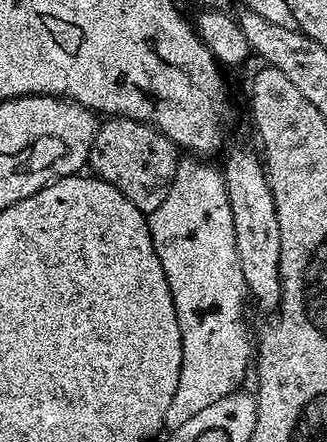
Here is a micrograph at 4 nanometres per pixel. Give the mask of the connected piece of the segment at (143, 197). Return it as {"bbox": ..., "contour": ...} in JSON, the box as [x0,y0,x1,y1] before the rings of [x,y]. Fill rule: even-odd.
{"bbox":[88,117,180,213],"contour":[[[106,117],[94,134],[88,167],[97,178],[120,189],[136,209],[149,213],[163,204],[172,187],[180,158],[179,148],[160,129],[135,119]]]}

